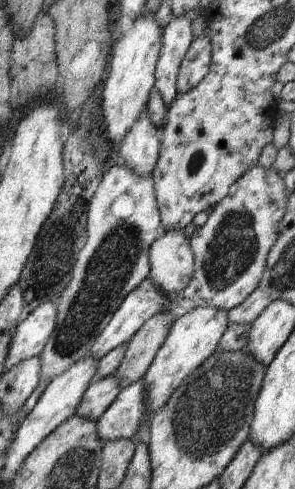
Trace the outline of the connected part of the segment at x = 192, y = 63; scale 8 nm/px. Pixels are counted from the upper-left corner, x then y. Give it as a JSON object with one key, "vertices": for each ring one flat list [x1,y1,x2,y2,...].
{"vertices":[[205,35,194,37,181,63,176,82,176,91,178,93,191,91,209,73,212,51,209,37]]}

